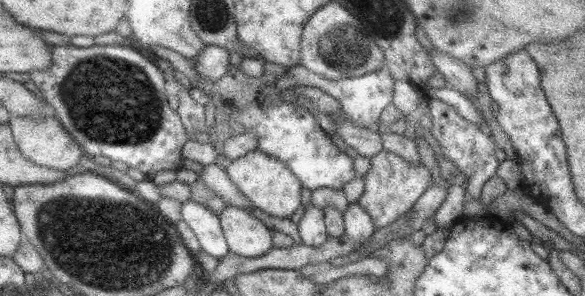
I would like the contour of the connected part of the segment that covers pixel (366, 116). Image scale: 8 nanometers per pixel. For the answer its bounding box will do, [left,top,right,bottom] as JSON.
[283,64,394,128]

